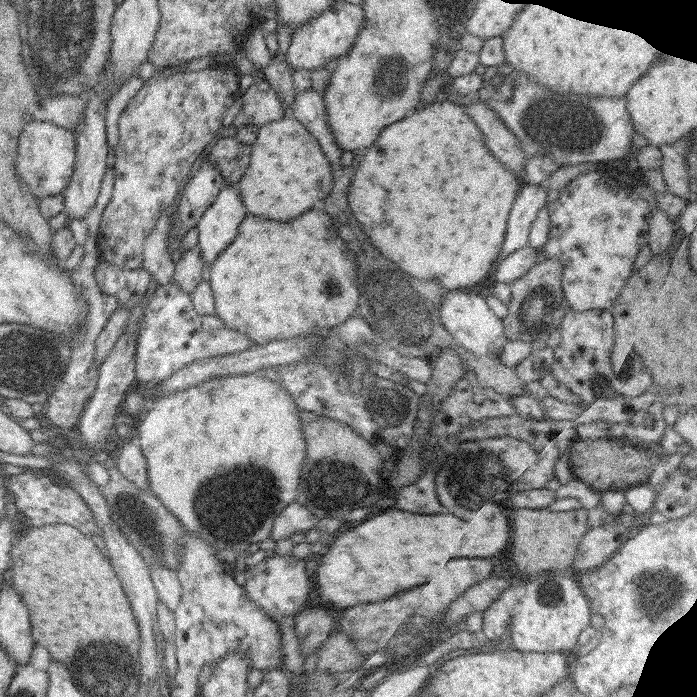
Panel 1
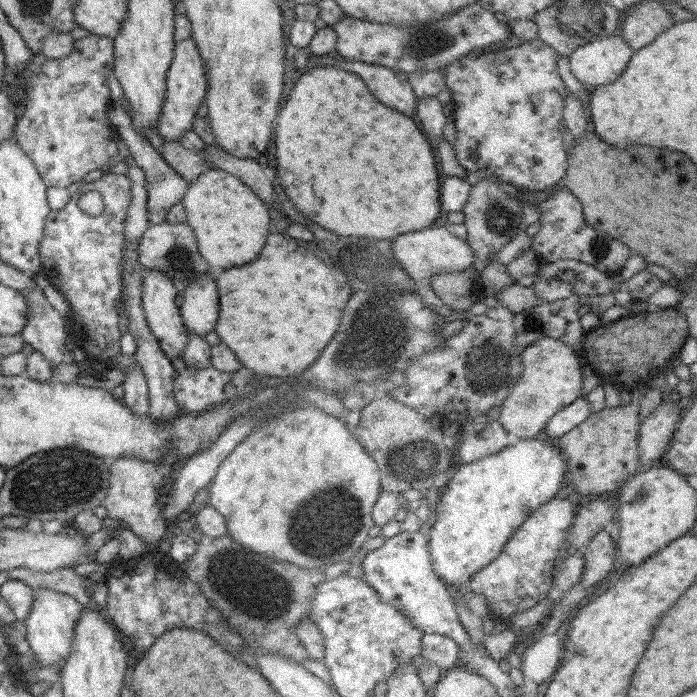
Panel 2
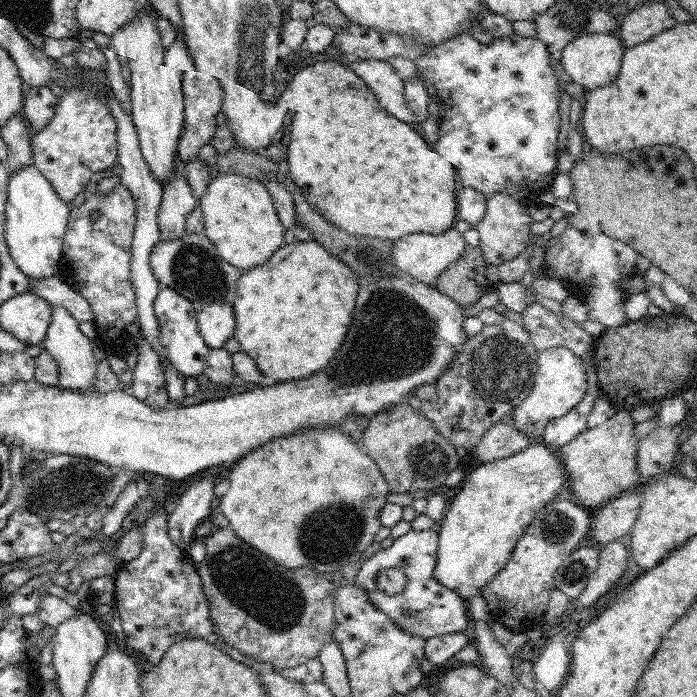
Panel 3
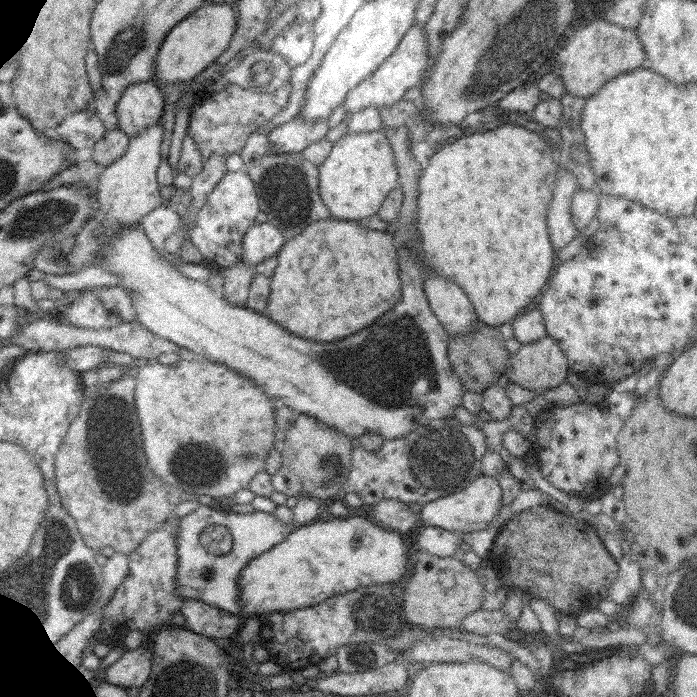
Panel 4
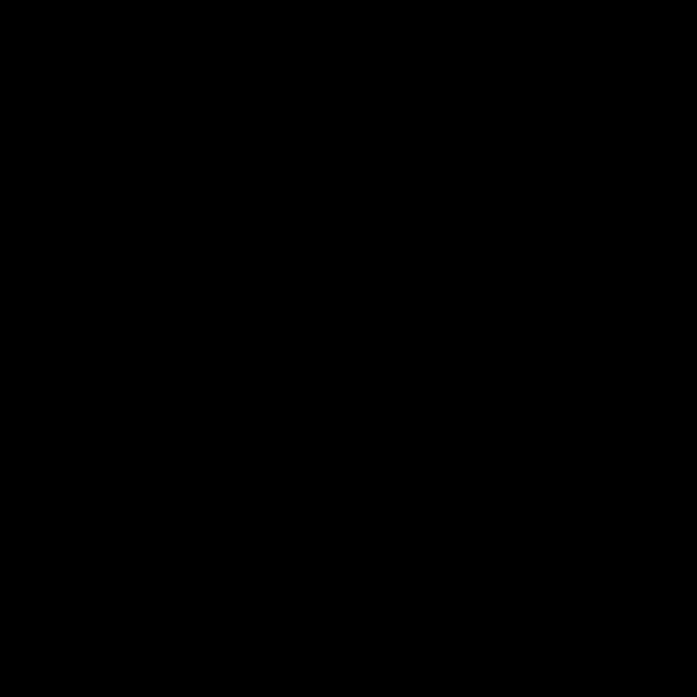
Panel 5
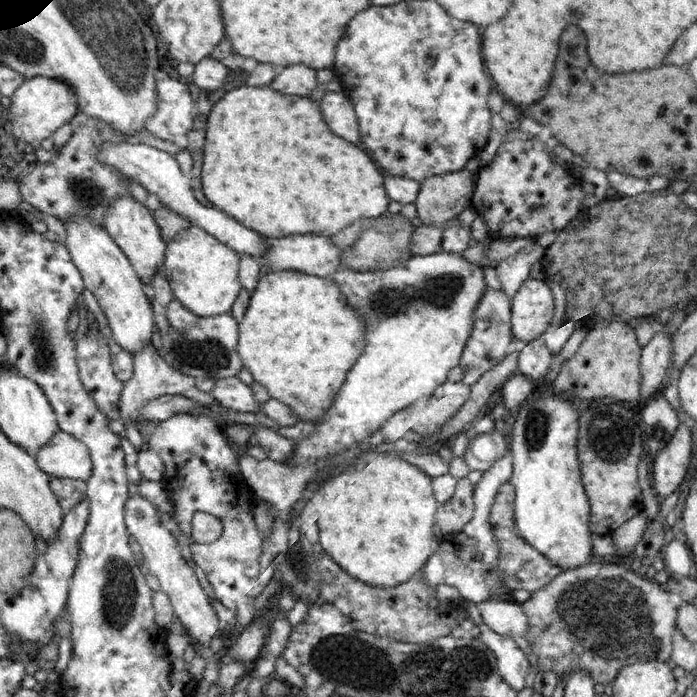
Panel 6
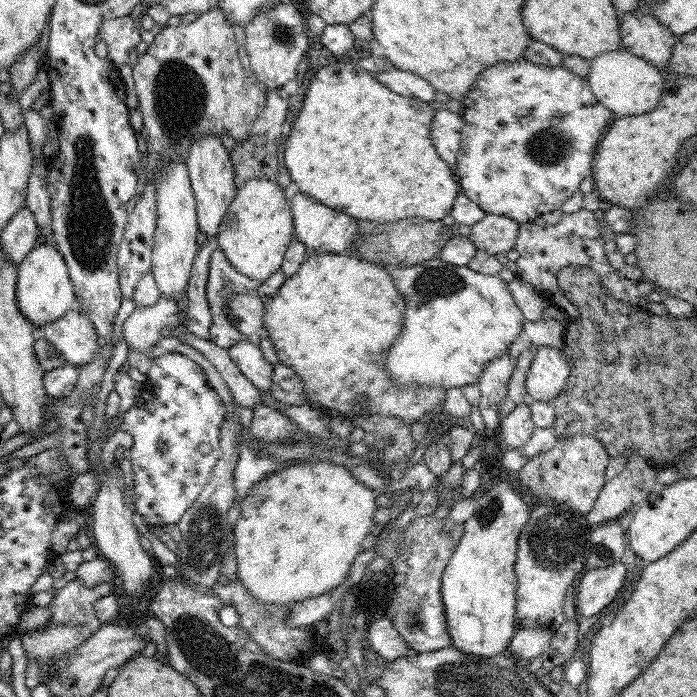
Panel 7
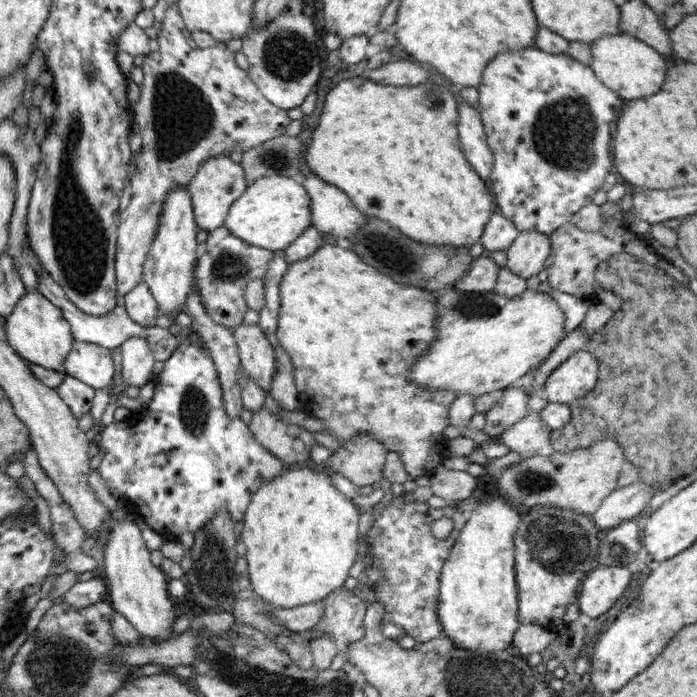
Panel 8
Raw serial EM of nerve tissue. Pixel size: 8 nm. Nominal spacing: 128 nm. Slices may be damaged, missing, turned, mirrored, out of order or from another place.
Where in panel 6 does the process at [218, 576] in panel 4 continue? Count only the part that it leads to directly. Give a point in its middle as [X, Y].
[468, 561]

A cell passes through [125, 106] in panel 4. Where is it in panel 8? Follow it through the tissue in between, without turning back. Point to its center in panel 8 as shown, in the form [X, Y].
[90, 363]

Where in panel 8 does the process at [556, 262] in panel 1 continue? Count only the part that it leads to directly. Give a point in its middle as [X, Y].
[529, 252]

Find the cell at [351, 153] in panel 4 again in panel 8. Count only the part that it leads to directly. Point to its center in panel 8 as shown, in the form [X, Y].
[269, 214]

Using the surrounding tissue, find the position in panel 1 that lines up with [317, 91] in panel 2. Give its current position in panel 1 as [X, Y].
[444, 126]

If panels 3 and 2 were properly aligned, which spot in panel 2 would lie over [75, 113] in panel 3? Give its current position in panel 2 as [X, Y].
[65, 110]

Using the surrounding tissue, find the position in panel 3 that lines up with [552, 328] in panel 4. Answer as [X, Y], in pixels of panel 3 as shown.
[493, 197]

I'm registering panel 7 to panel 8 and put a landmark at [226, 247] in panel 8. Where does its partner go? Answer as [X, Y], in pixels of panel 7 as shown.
[229, 275]

